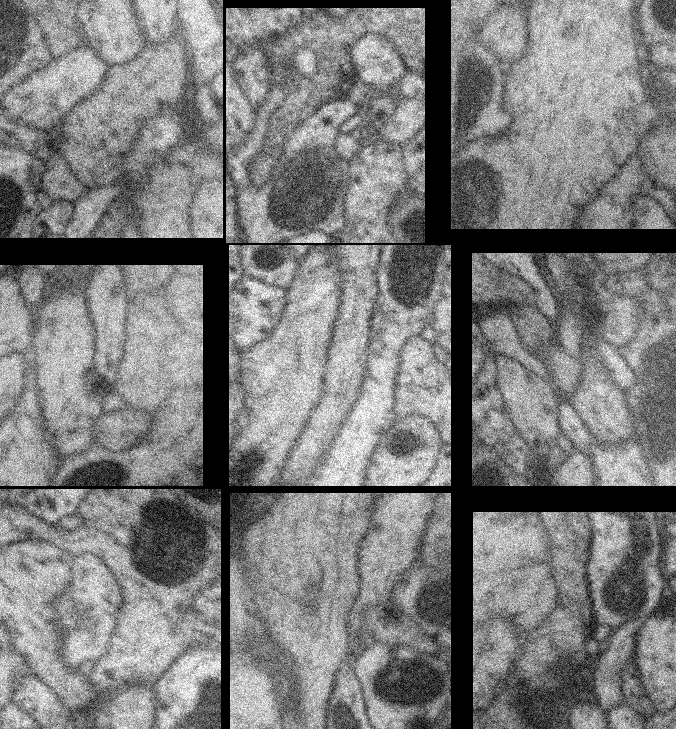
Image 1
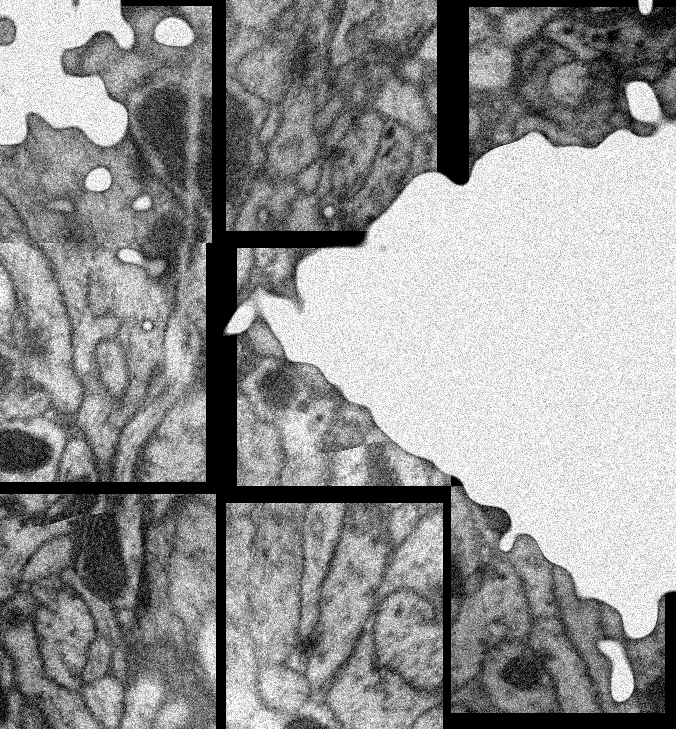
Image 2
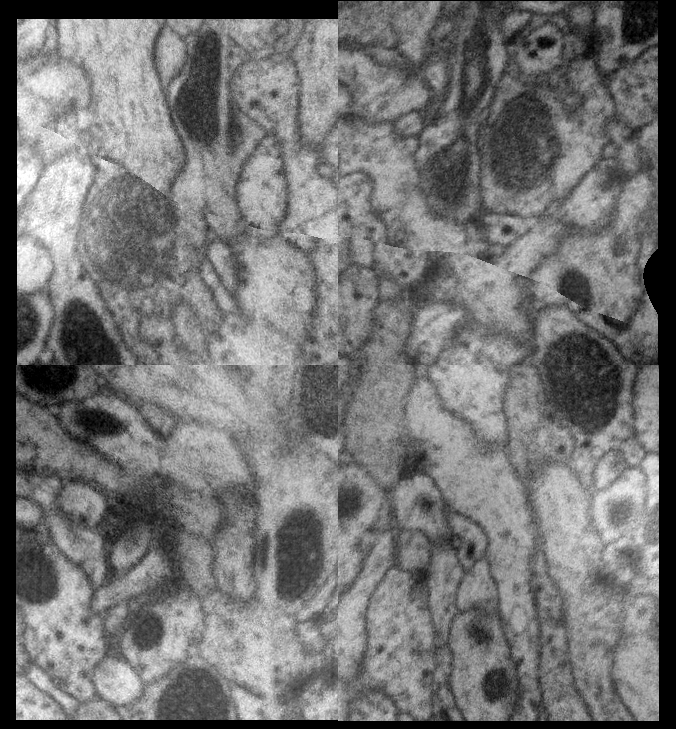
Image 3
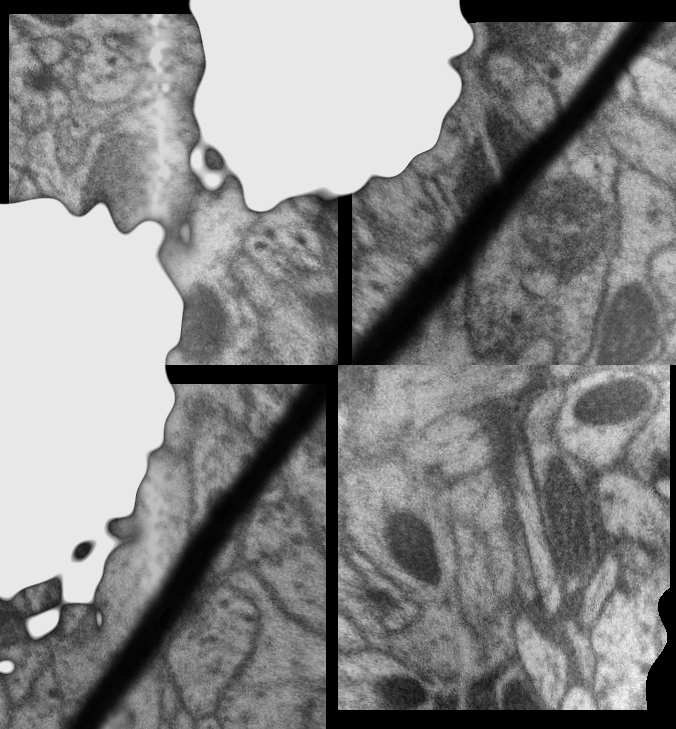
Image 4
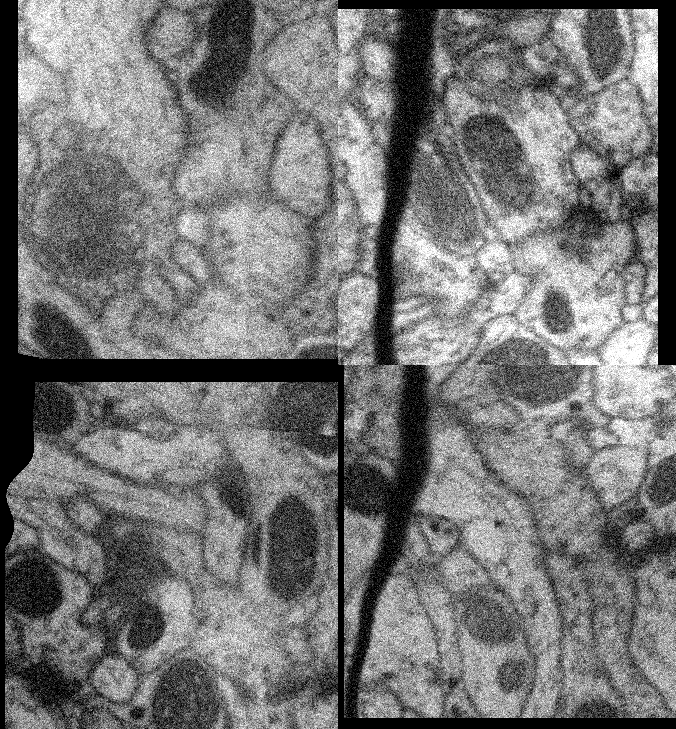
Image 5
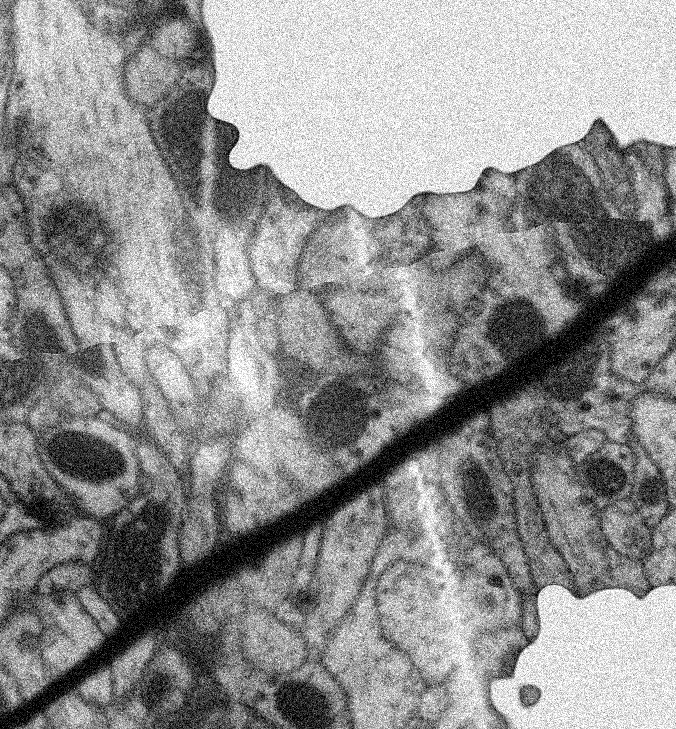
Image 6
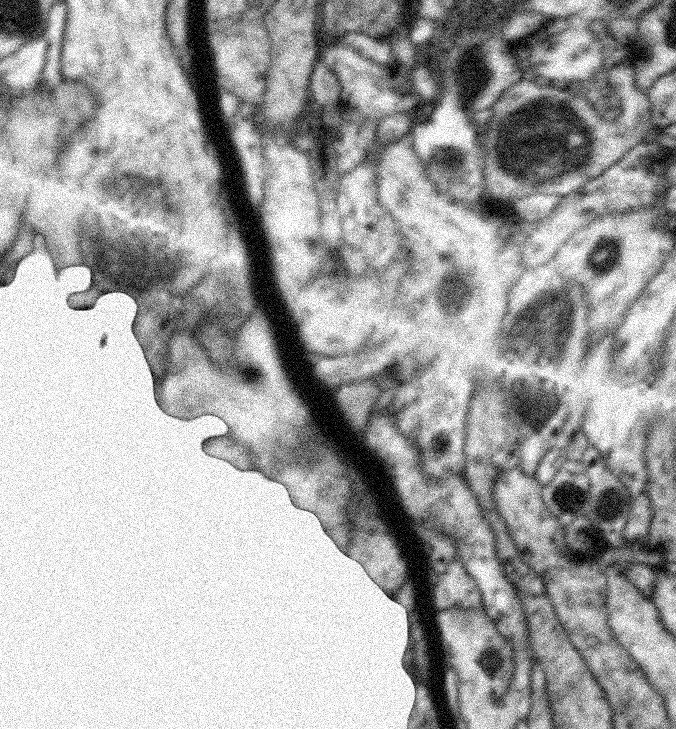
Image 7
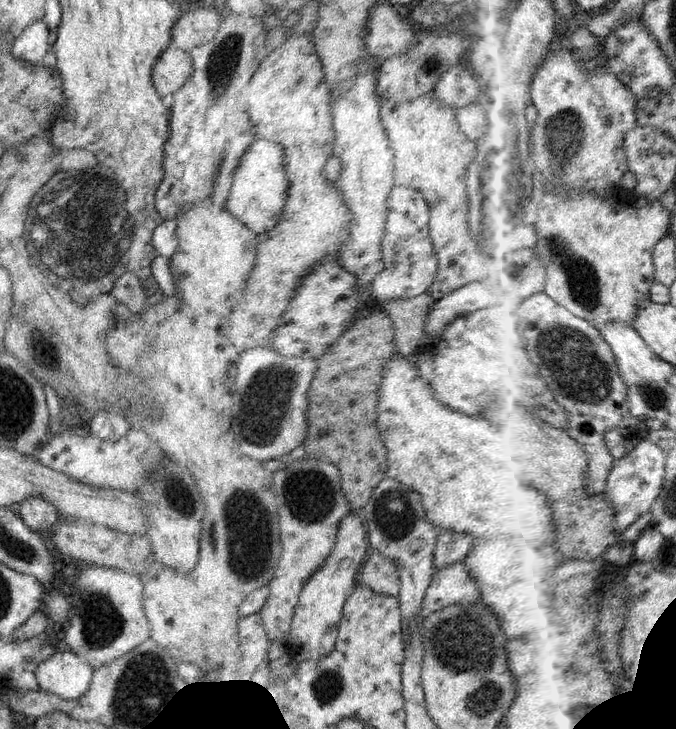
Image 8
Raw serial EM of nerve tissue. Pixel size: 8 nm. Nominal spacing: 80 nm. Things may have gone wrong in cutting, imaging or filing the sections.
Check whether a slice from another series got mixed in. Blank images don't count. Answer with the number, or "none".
none

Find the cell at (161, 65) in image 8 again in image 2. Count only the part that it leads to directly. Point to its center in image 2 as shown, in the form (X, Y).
(112, 66)

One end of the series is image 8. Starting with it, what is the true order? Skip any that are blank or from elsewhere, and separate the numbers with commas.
8, 5, 3, 7, 4, 6, 2, 1

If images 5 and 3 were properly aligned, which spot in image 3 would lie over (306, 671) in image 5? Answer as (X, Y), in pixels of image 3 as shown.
(315, 663)

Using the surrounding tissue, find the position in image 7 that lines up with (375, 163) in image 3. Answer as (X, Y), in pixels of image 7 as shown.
(371, 160)

